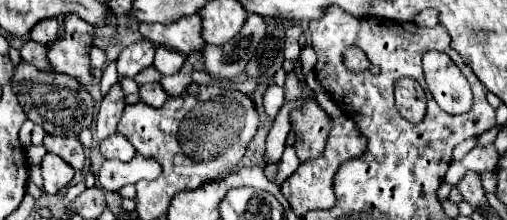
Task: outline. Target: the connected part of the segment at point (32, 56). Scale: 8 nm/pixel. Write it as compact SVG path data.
M27 42L23 48L21 48L21 58L33 66L37 66L39 70L43 72L53 72L53 68L49 68L49 62L47 62L47 54L45 54L45 46L41 44L35 44L35 42Z

